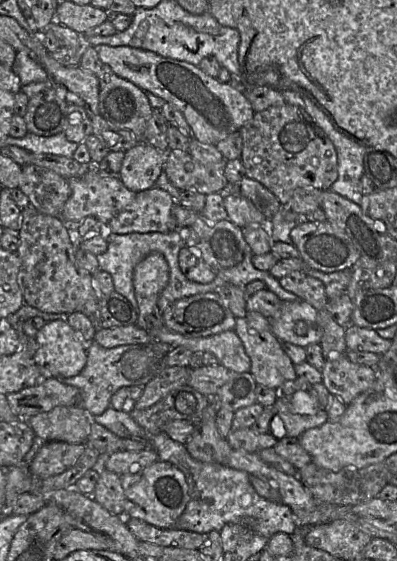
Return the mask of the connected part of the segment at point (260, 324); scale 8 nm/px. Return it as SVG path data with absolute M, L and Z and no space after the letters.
M247 311L245 316L236 318L234 331L241 339L251 360L250 373L257 384L280 392L280 388L286 381L296 379L295 365L282 348L279 339L273 334L269 318L257 311Z

